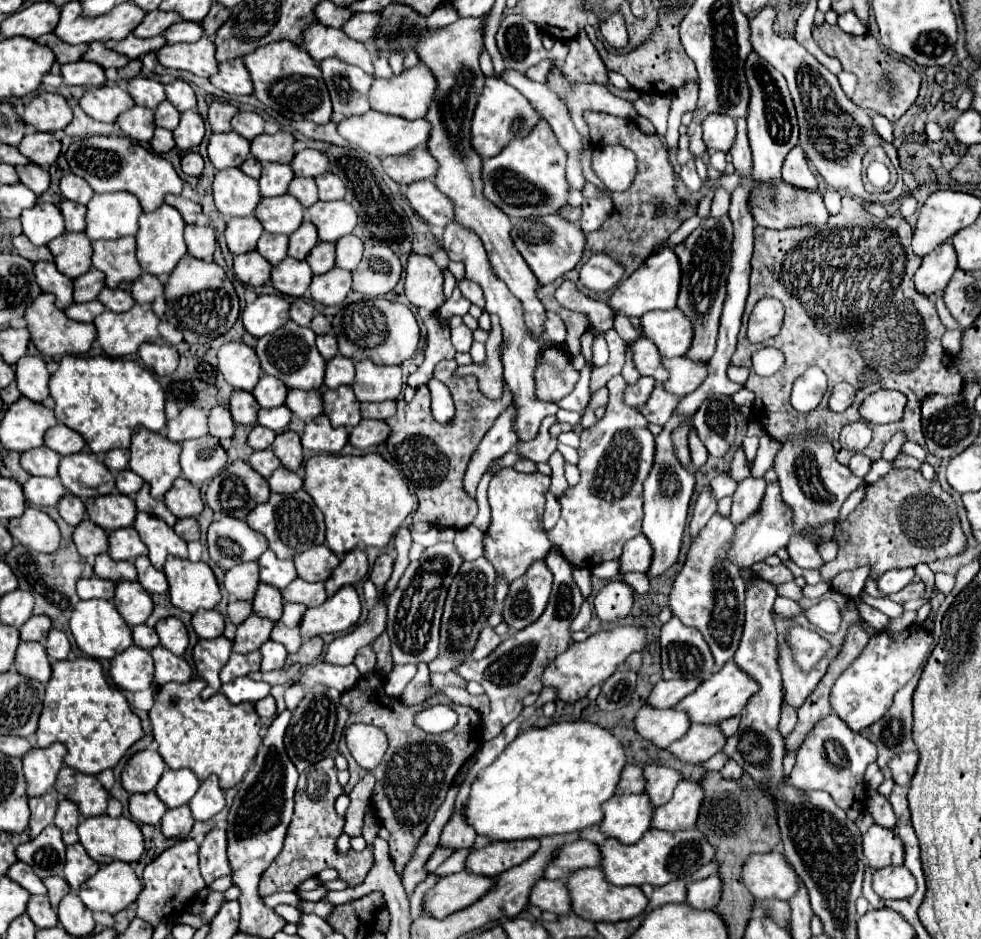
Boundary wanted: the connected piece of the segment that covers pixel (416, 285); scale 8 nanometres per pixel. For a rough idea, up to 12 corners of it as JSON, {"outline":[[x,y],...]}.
{"outline":[[409,256],[405,296],[435,314],[445,302],[443,272],[431,256]]}

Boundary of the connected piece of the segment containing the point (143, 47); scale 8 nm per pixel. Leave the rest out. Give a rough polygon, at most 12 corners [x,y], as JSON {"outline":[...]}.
{"outline":[[133,34],[125,40],[109,40],[107,46],[139,58],[157,52],[165,44],[163,36],[141,40]]}

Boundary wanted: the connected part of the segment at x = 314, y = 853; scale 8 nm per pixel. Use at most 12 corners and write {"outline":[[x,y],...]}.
{"outline":[[333,760],[299,776],[295,812],[259,894],[293,892],[323,868],[348,887],[373,868],[366,847],[339,854]]}

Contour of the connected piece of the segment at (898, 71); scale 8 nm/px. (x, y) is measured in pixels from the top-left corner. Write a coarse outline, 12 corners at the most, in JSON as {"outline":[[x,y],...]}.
{"outline":[[813,28],[827,56],[857,76],[857,106],[897,122],[921,74],[871,34]]}

